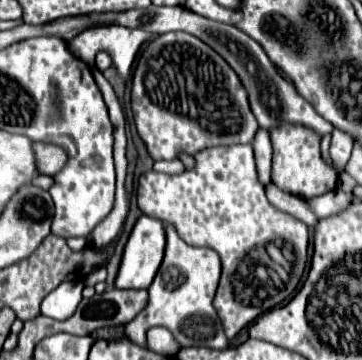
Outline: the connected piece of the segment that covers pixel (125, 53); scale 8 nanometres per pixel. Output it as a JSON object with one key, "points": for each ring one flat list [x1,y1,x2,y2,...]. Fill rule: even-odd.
{"points":[[97,25,81,31,71,39,71,53,83,59,85,63,93,63,99,51,109,53,113,59,113,67,117,69,123,81,129,81,133,61,145,41,149,41,153,33,145,29,129,29,121,25]]}

